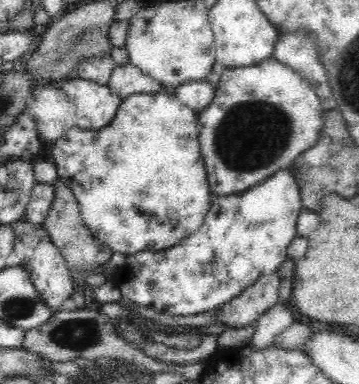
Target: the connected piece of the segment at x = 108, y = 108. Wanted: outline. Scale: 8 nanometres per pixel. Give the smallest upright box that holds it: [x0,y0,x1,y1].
[62,77,122,131]

